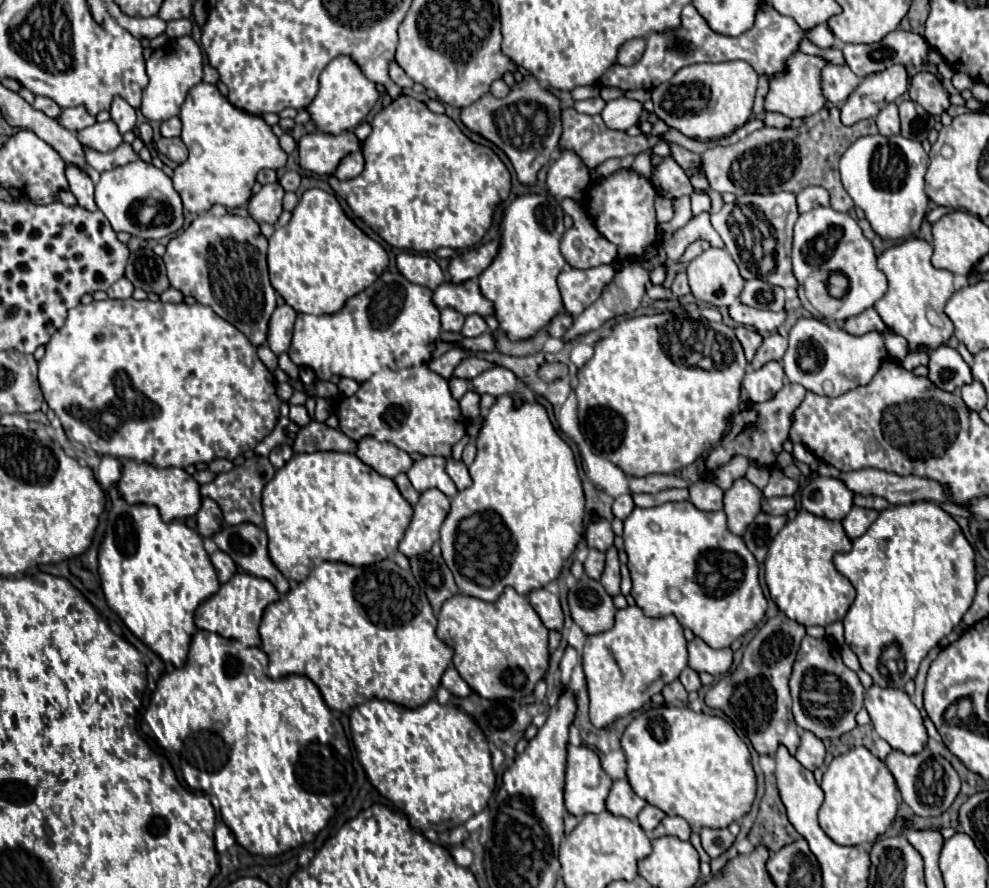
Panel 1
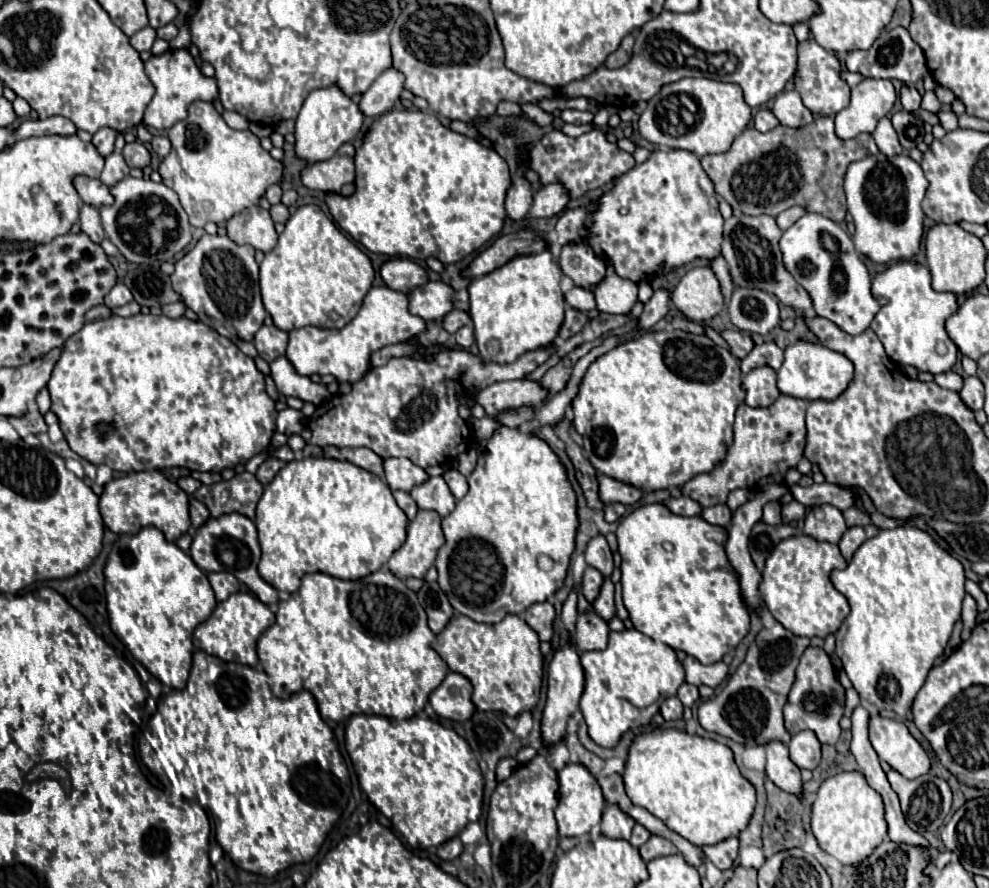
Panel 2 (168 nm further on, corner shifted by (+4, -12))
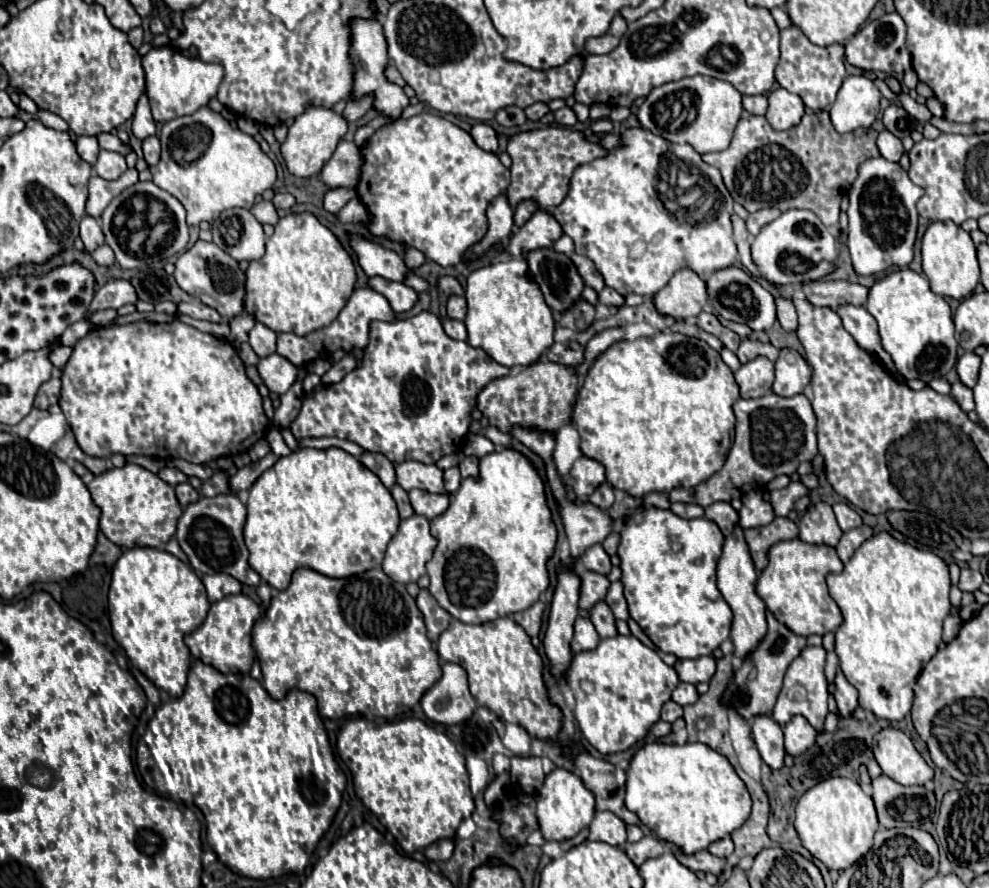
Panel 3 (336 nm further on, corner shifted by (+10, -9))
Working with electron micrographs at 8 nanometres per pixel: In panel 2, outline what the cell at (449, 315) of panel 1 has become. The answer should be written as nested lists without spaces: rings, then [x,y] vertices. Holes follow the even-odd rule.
[[[452,310],[452,312],[448,312],[448,316],[444,318],[444,328],[446,328],[450,334],[454,334],[458,328],[468,326],[468,324],[470,324],[470,314],[464,312],[464,310]]]

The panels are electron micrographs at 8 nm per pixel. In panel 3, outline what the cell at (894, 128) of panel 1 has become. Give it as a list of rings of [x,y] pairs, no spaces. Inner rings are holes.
[[[880,131],[878,133],[878,141],[876,141],[878,149],[880,149],[880,155],[888,161],[898,161],[904,147],[902,147],[902,141],[898,137],[894,137],[890,131]]]

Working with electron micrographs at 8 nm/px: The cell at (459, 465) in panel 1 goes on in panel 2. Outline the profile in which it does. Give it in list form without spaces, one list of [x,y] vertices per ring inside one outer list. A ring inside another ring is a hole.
[[[448,470],[444,474],[444,480],[446,480],[446,484],[452,490],[452,494],[454,494],[456,500],[460,500],[468,492],[468,482],[466,482],[466,478],[458,470]]]

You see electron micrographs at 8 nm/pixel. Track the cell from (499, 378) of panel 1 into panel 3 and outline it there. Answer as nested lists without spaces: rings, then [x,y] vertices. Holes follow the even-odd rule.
[[[534,363],[518,375],[506,375],[490,381],[476,399],[478,411],[488,417],[490,425],[508,431],[512,425],[534,425],[542,431],[556,433],[564,421],[570,419],[572,401],[578,391],[578,377],[574,369],[556,363]]]

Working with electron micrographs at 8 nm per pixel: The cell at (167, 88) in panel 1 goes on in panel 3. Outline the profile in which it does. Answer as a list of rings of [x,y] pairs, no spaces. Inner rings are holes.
[[[152,47],[150,53],[142,57],[142,67],[146,73],[146,95],[150,101],[152,117],[158,123],[190,115],[198,107],[208,105],[208,99],[216,95],[224,75],[220,65],[202,63],[200,59],[188,59],[174,47]]]

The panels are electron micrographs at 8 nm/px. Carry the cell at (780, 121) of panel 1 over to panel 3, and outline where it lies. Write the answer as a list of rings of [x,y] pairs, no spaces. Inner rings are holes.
[[[764,95],[744,97],[742,103],[744,103],[744,109],[746,109],[750,115],[764,115],[766,109],[768,109],[768,99],[766,99]]]

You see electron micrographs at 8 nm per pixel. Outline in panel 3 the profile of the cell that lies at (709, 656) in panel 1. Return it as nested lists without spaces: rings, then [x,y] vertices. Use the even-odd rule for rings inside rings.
[[[700,657],[698,661],[690,661],[690,659],[678,659],[674,665],[680,681],[686,683],[702,683],[702,681],[710,681],[712,675],[716,673],[716,659],[714,657]]]

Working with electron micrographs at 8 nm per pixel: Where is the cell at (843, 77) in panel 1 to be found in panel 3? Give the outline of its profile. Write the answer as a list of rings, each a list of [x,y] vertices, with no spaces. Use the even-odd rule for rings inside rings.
[[[792,25],[780,31],[780,53],[782,53],[780,63],[776,67],[776,81],[780,83],[780,87],[788,89],[790,93],[796,93],[810,111],[828,109],[834,103],[842,81],[846,79],[844,47],[842,45],[828,45],[828,47],[814,45],[798,27]]]

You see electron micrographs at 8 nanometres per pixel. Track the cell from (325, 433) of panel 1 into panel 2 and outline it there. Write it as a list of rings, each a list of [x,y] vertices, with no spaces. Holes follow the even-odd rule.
[[[326,446],[324,448],[324,456],[328,458],[338,458],[338,460],[348,460],[376,476],[384,476],[384,468],[382,468],[382,458],[376,456],[372,450],[368,448],[334,448],[334,446]]]

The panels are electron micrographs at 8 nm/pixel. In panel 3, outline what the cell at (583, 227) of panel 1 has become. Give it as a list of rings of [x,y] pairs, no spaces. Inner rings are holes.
[[[572,253],[570,259],[572,259],[572,263],[576,265],[580,277],[584,279],[584,283],[586,283],[588,287],[592,287],[594,291],[602,291],[602,289],[604,289],[602,275],[598,273],[598,269],[594,267],[594,263],[592,263],[588,257],[582,257],[582,255],[578,255],[578,253]]]

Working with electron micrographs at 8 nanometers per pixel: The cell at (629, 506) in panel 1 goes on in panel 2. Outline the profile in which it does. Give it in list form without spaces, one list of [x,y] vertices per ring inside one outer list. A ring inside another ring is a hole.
[[[618,502],[604,506],[604,518],[606,518],[606,522],[616,522],[618,518],[624,516],[624,512],[626,512],[626,506],[618,504]]]

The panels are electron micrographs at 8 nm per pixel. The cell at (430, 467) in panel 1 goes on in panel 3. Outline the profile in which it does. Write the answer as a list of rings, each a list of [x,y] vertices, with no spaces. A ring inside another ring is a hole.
[[[412,489],[410,491],[410,503],[418,515],[424,515],[426,519],[434,519],[448,509],[448,495]]]

